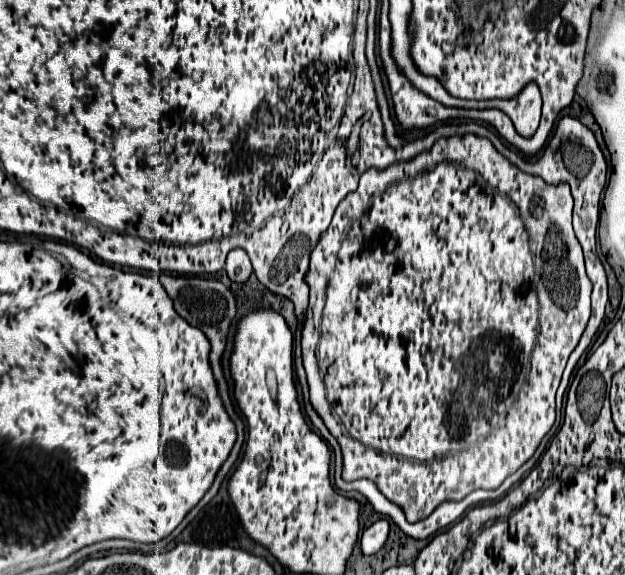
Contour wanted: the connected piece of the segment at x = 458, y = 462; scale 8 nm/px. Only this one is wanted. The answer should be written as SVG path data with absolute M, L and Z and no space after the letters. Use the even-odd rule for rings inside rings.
M475 135L441 139L433 145L429 153L421 153L413 161L395 163L388 167L387 171L375 171L375 168L371 168L361 175L355 193L347 195L347 199L341 201L341 207L337 207L331 227L323 233L323 239L319 241L319 245L315 247L311 255L311 267L307 275L311 297L309 297L307 321L303 329L303 341L301 341L310 403L333 436L334 425L343 425L351 433L349 439L341 441L345 481L355 481L361 477L373 479L379 485L381 493L387 499L401 505L407 519L413 523L413 521L429 517L435 511L435 507L447 499L459 501L465 495L469 495L473 489L497 489L511 473L515 473L515 469L519 469L535 453L537 445L555 423L555 391L559 387L565 363L571 351L577 347L579 337L591 313L589 295L591 295L593 284L585 273L583 249L573 233L571 213L573 213L573 197L571 197L567 183L559 187L551 187L541 177L533 177L533 175L519 171L501 153L497 153L497 149L491 145L489 139L475 137ZM523 211L527 211L525 219L521 217ZM533 271L537 275L537 293L533 285ZM319 367L325 369L325 375L321 374ZM332 413L335 413L341 422ZM409 459L429 461L433 465L409 465L405 463Z

